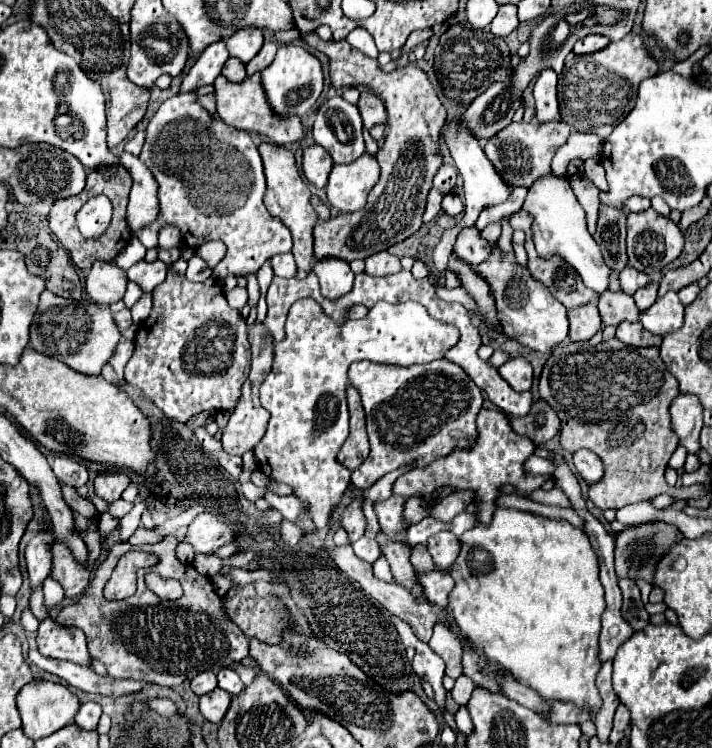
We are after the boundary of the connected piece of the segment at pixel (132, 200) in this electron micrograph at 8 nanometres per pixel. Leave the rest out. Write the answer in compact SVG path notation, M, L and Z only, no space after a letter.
M123 152L120 164L130 173L133 184L129 194L126 219L132 231L138 231L142 225L148 225L158 215L158 195L156 181L152 171L140 161L138 156Z

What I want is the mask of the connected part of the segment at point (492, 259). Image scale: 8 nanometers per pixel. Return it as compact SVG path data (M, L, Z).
M494 243L490 257L478 267L474 267L474 273L478 273L490 285L490 293L496 301L498 321L506 337L544 353L548 353L552 347L556 347L568 337L566 307L540 281L536 281L526 267L516 261L514 253L504 255Z

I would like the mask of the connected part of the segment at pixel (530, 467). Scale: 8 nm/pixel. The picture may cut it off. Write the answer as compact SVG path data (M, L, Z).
M530 455L528 461L526 461L526 465L524 465L524 469L528 473L532 473L532 475L550 475L554 471L554 465L550 461L546 461L546 459Z

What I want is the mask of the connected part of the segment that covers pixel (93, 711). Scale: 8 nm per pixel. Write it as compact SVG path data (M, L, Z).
M84 703L80 705L74 717L74 723L78 723L82 729L96 729L100 715L102 715L102 709L98 703Z

